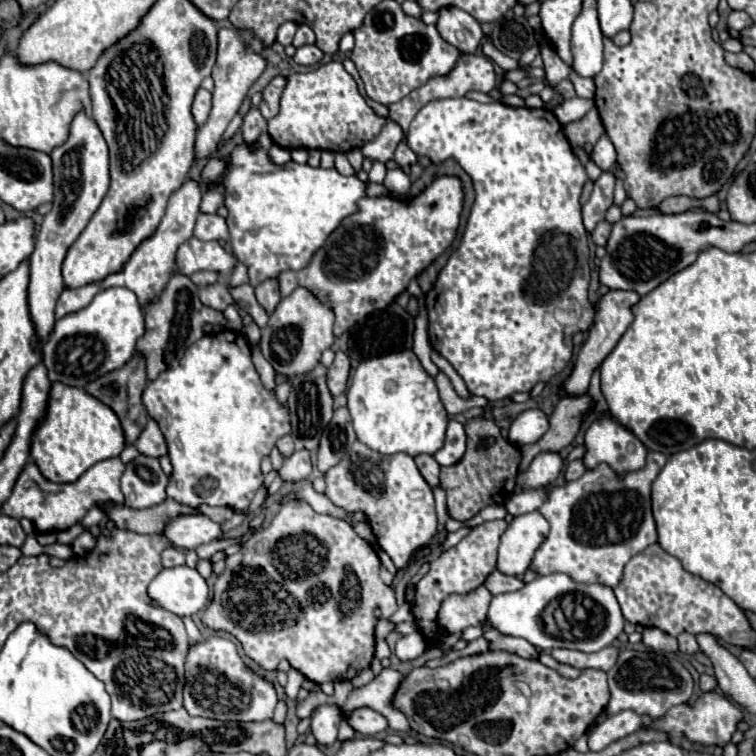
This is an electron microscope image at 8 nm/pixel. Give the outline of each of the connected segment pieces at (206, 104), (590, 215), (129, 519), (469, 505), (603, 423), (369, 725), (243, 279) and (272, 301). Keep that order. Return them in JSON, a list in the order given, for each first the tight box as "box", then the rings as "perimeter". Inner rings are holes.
[{"box":[193,89,211,125],"perimeter":[[[199,89],[197,97],[193,101],[193,117],[197,121],[197,125],[203,125],[209,117],[211,111],[211,93],[207,89]]]},{"box":[583,173,615,231],"perimeter":[[[603,173],[593,187],[589,201],[583,205],[583,225],[587,231],[593,231],[599,221],[605,219],[607,209],[613,205],[613,189],[615,177],[611,173]]]},{"box":[109,499,197,533],"perimeter":[[[165,499],[153,509],[129,509],[125,505],[115,505],[109,509],[109,519],[115,521],[119,529],[131,529],[135,533],[163,533],[163,527],[169,519],[177,515],[195,515],[197,509],[181,505],[173,499]]]},{"box":[441,417,521,521],"perimeter":[[[483,417],[471,419],[467,421],[465,431],[469,433],[467,435],[469,439],[467,439],[467,451],[463,459],[457,465],[441,467],[441,487],[447,491],[447,509],[449,509],[449,515],[457,521],[469,521],[483,507],[491,503],[503,505],[515,489],[517,467],[521,461],[519,449],[501,437],[501,431],[493,421],[487,421]],[[483,437],[493,437],[495,445],[481,445],[479,449],[479,443],[483,443]]]},{"box":[583,417,645,475],"perimeter":[[[601,417],[593,421],[585,433],[585,447],[587,455],[583,461],[587,469],[597,467],[599,463],[609,463],[617,473],[623,475],[645,467],[645,445],[613,419]]]},{"box":[349,709,389,737],"perimeter":[[[357,709],[357,711],[353,711],[351,717],[349,717],[349,725],[355,731],[359,731],[363,735],[369,735],[369,737],[373,737],[377,733],[383,733],[389,727],[387,719],[381,713],[373,711],[373,709]]]},{"box":[227,263,249,287],"perimeter":[[[239,263],[239,265],[237,265],[237,269],[233,271],[233,275],[229,277],[227,285],[229,285],[229,287],[239,287],[239,285],[245,285],[245,283],[249,283],[249,277],[247,277],[247,267],[245,267],[243,263]]]},{"box":[255,279,281,313],"perimeter":[[[267,279],[267,281],[259,283],[255,287],[255,297],[267,309],[267,313],[271,313],[277,307],[277,301],[281,301],[277,279]]]}]

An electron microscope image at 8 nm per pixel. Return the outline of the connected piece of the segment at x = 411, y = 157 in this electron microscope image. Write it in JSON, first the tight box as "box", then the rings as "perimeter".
{"box":[395,141,417,167],"perimeter":[[[401,141],[401,145],[397,145],[397,151],[395,151],[395,161],[399,167],[407,167],[417,161],[417,155],[405,145],[405,141]]]}

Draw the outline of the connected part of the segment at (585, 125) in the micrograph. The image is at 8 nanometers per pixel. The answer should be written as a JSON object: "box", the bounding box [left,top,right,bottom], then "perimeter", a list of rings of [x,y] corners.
{"box":[565,109,603,147],"perimeter":[[[591,109],[585,117],[565,125],[565,137],[571,145],[579,145],[583,147],[583,143],[595,143],[597,137],[601,137],[603,133],[603,125],[599,119],[597,109]]]}

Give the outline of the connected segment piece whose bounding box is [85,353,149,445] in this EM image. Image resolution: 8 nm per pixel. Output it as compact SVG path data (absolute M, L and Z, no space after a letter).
M135 353L135 355L131 357L131 361L125 363L125 367L115 369L115 371L111 371L111 373L105 373L105 375L101 375L101 377L97 377L95 381L91 381L91 383L85 385L85 391L87 391L89 395L93 395L95 399L103 401L105 405L109 405L109 407L117 413L117 417L119 417L119 421L121 421L121 425L123 425L125 437L127 437L127 445L133 445L133 443L137 441L139 433L145 429L145 425L147 425L147 421L149 421L149 415L145 413L145 407L141 405L141 393L143 393L145 385L147 385L145 357L143 357L141 353Z

